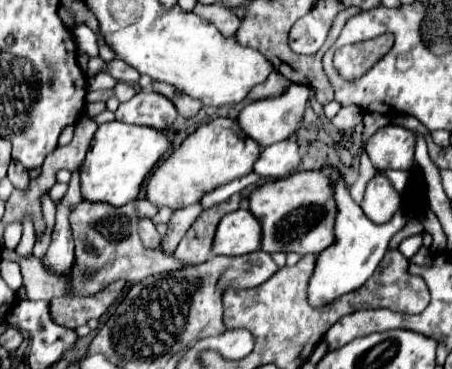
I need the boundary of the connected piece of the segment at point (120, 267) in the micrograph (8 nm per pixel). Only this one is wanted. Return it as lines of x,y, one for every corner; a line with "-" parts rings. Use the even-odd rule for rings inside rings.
138,198
126,206
110,206
108,202
80,202
70,216
72,236
76,244
72,266
72,292
76,296
90,296
104,290
110,282
122,278
140,282
148,276
178,270
184,264
160,250
146,250
136,232
136,220
142,216
156,216
158,206
150,206
146,198

